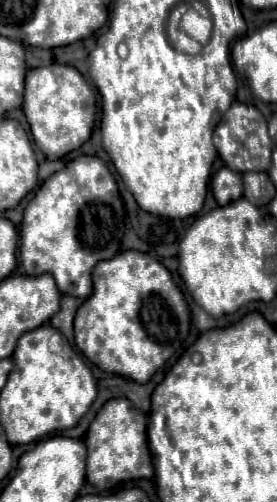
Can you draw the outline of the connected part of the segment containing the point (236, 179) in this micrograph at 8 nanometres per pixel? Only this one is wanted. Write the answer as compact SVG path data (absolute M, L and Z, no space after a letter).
M224 166L212 176L210 186L216 202L220 206L226 206L228 202L238 200L242 196L242 174Z

